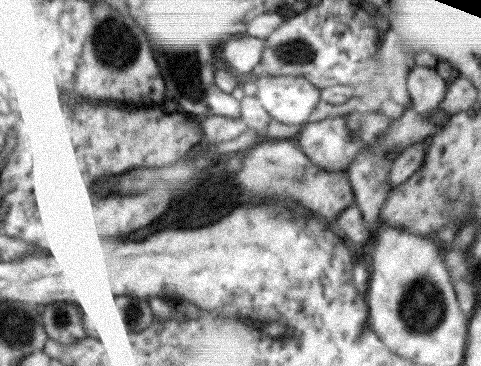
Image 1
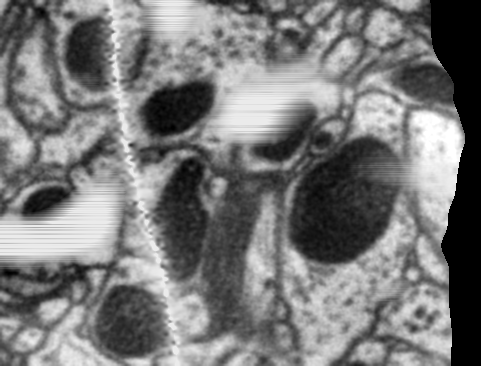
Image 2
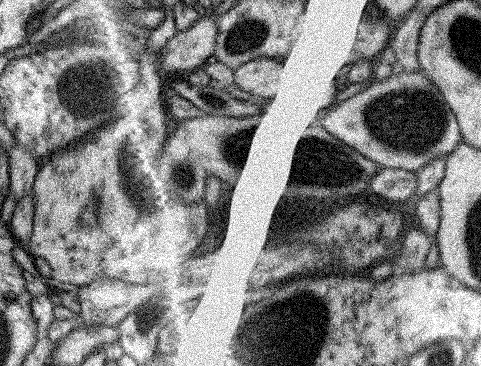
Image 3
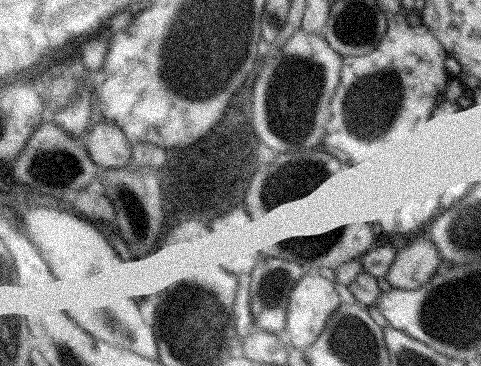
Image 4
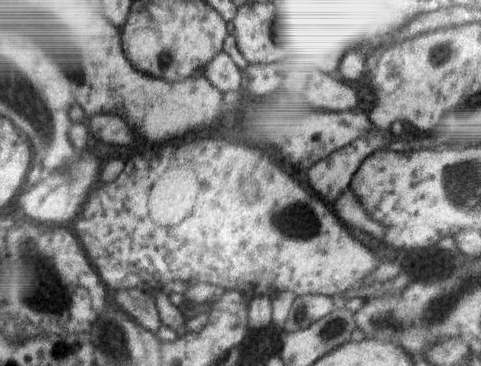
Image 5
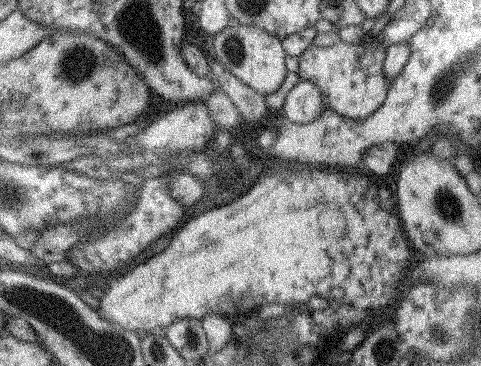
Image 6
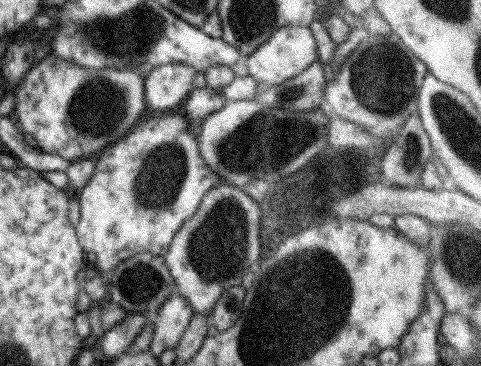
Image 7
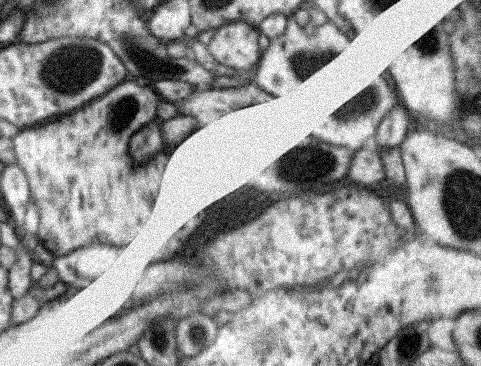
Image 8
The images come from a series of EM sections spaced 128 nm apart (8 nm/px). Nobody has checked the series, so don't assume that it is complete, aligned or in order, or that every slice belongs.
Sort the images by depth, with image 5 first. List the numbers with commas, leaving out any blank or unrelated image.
5, 6, 1, 8, 3, 2, 7, 4

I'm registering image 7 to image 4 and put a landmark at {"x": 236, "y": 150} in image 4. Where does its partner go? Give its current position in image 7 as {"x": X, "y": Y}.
{"x": 297, "y": 199}

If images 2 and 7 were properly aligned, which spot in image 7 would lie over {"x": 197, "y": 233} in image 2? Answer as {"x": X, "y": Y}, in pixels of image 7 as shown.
{"x": 288, "y": 158}

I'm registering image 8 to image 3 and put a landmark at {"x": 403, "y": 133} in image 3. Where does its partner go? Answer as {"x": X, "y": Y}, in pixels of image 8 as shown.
{"x": 354, "y": 115}

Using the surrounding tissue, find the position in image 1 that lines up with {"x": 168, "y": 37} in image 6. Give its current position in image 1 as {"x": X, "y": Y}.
{"x": 200, "y": 57}

